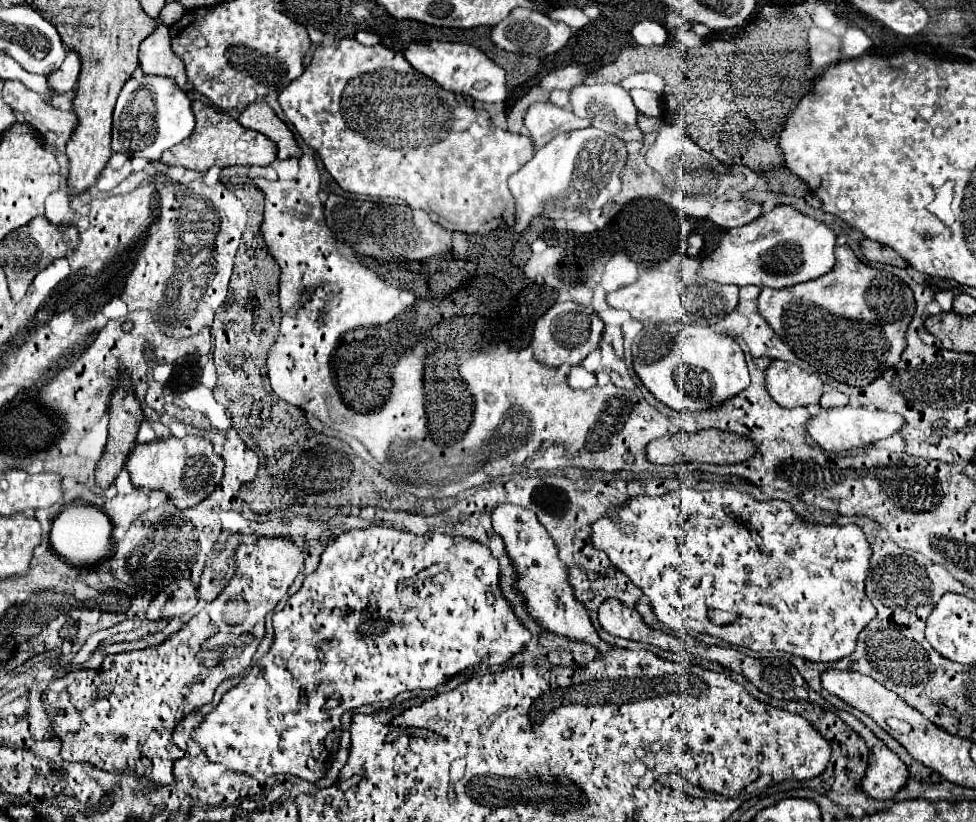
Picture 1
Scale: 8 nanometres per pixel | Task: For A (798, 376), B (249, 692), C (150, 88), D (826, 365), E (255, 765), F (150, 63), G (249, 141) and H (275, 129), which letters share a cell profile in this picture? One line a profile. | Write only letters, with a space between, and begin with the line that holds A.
A
B E
C
D
F
G
H

